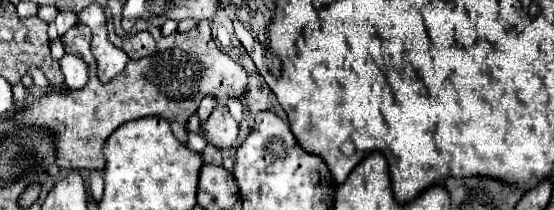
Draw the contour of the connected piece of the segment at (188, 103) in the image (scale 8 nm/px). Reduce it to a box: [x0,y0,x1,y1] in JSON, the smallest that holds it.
[16,34,246,170]

